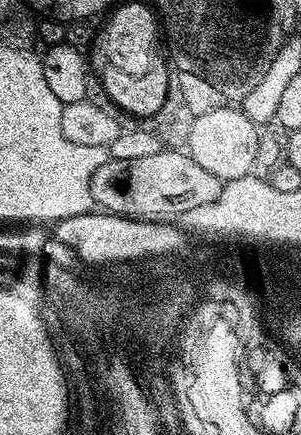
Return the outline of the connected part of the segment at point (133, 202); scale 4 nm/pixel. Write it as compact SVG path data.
M162 149L155 157L135 157L135 161L109 159L99 165L91 177L91 195L102 212L131 219L169 221L175 214L216 201L222 184L215 173L207 173L184 150Z

